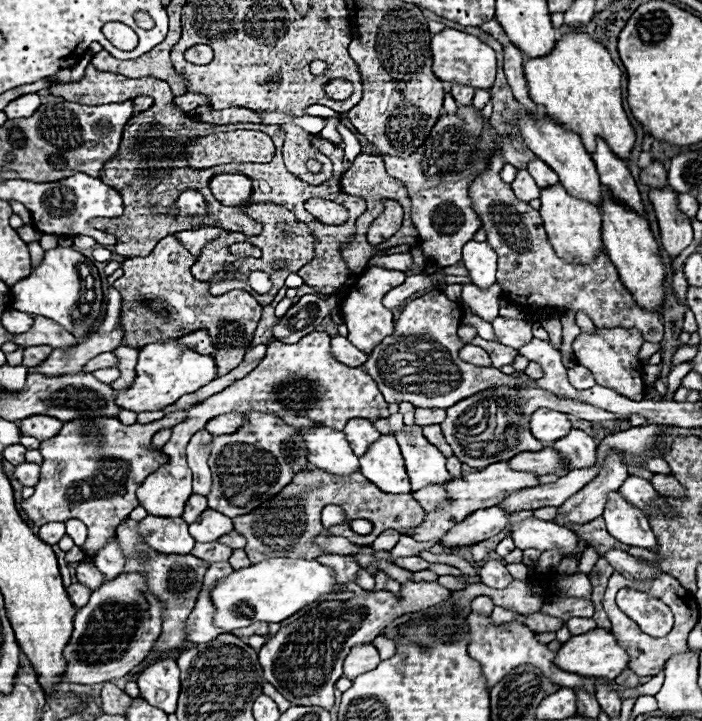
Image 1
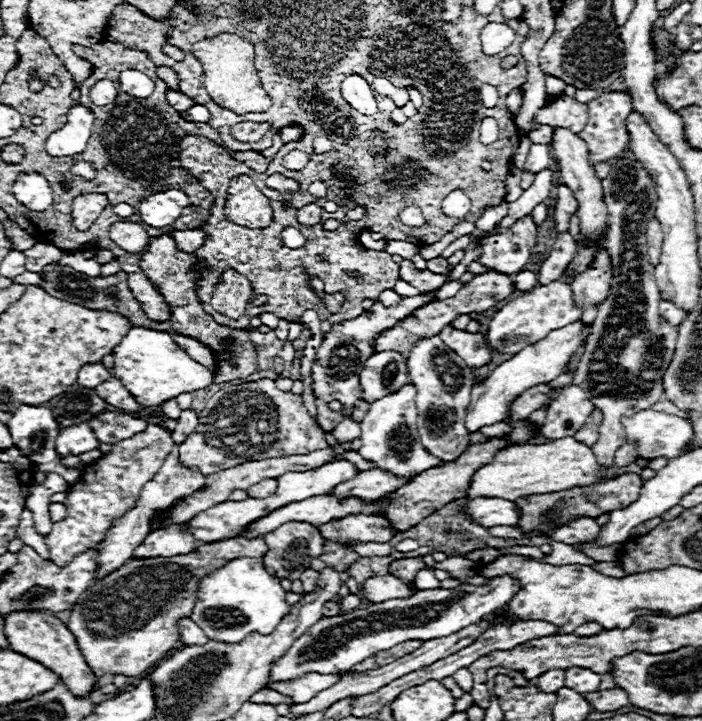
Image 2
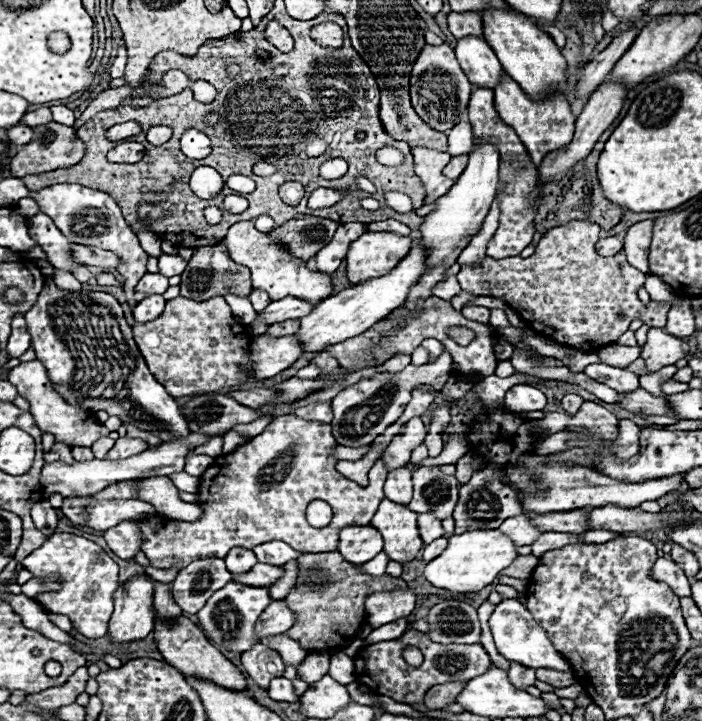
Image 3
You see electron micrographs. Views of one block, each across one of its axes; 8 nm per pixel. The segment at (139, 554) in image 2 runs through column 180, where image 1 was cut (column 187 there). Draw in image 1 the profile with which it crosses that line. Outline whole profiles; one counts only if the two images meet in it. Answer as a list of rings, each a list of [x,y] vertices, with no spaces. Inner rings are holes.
[[[146,516],[138,524],[138,532],[142,534],[144,542],[150,548],[154,548],[156,552],[162,552],[162,554],[190,554],[194,548],[194,538],[188,534],[188,524],[182,518],[166,520],[162,516]]]

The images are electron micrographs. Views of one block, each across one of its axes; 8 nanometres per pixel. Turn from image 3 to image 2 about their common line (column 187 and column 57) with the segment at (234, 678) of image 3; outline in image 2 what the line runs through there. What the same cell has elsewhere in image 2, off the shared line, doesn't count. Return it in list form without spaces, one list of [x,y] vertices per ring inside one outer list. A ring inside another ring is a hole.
[[[10,612],[4,618],[4,632],[8,636],[10,648],[14,652],[20,652],[40,664],[44,664],[48,670],[56,672],[60,676],[60,680],[76,694],[90,694],[94,690],[96,684],[96,676],[92,674],[92,670],[88,668],[76,638],[72,636],[72,632],[50,612]]]

